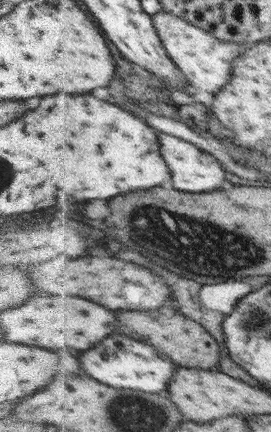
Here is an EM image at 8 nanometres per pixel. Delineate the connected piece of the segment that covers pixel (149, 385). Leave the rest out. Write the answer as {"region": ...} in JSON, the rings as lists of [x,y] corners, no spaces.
{"region":[[[111,334],[107,340],[95,344],[95,348],[83,352],[79,356],[81,370],[85,370],[91,378],[115,386],[115,388],[129,388],[129,390],[143,390],[143,392],[161,392],[167,388],[167,378],[171,380],[175,372],[175,364],[159,354],[149,344],[137,342],[123,334]]]}

